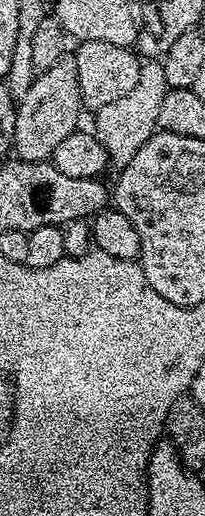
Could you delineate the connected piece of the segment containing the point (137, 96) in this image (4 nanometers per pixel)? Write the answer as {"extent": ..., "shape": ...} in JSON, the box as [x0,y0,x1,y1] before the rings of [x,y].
{"extent":[93,60,169,169],"shape":[[[146,60],[141,65],[141,77],[138,79],[137,87],[120,100],[96,110],[97,117],[93,129],[97,138],[106,147],[113,167],[122,169],[125,165],[129,165],[133,154],[155,134],[159,125],[157,121],[162,109],[164,112],[168,93],[169,84],[163,63],[160,60],[149,62]]]}

